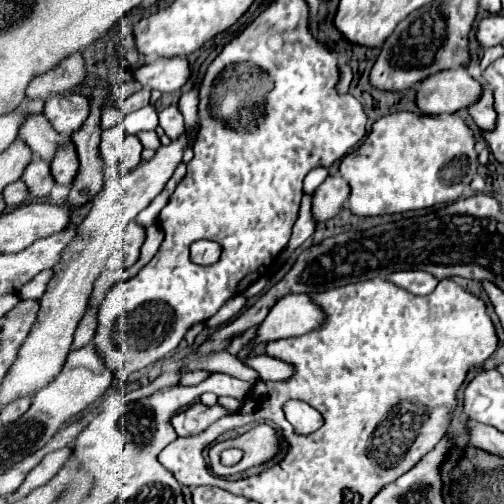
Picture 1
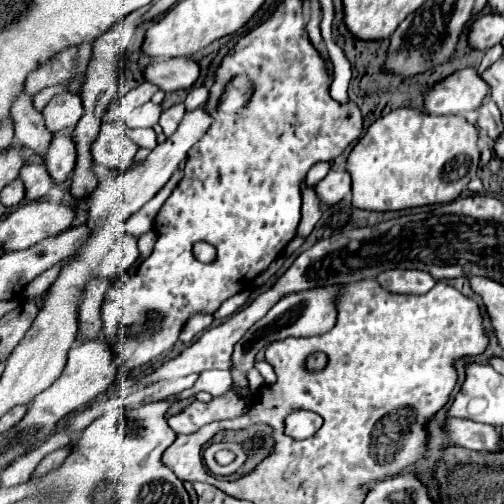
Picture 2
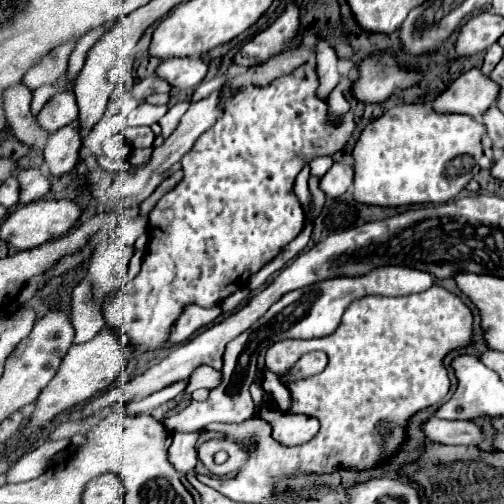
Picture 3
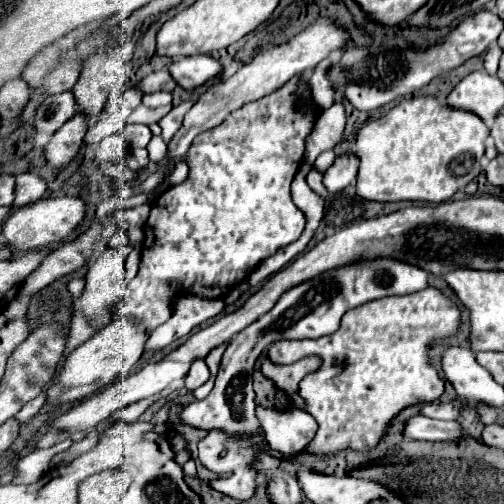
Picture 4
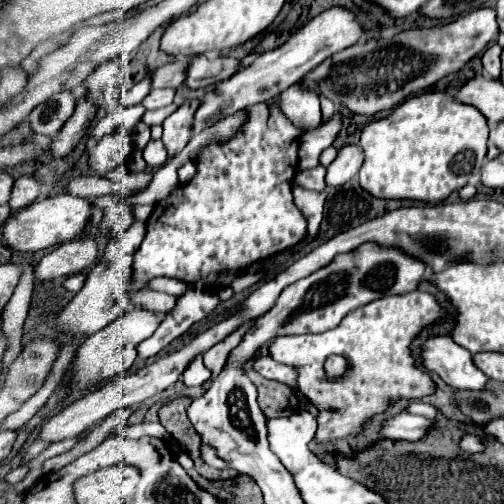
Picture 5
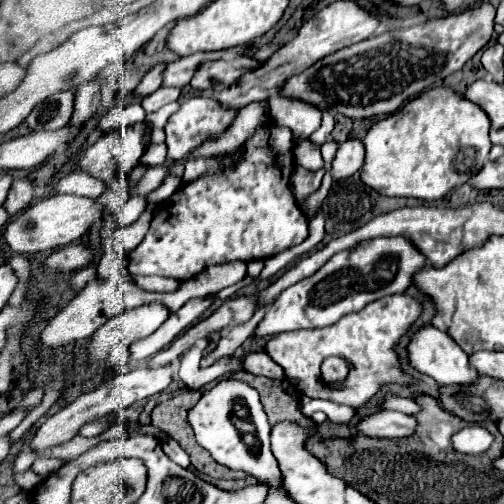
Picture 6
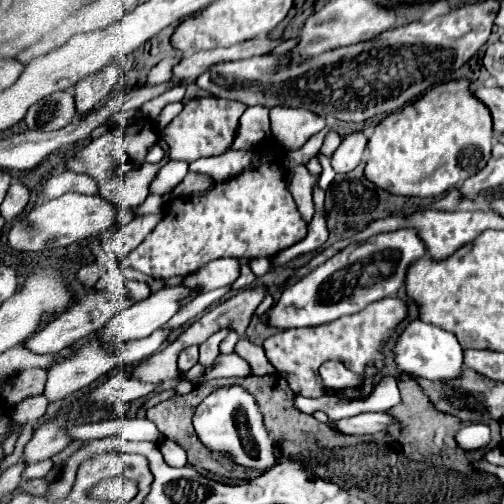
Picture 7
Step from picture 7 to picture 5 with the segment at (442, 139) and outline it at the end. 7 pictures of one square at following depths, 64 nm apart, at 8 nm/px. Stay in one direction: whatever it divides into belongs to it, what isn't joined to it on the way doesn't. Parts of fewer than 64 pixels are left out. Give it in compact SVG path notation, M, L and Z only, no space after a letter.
M426 92L408 98L390 116L368 124L362 130L360 146L364 150L364 164L360 168L360 186L376 198L408 198L422 202L442 202L454 190L460 190L474 176L480 174L484 156L488 152L488 124L486 118L468 104L450 98L444 92Z

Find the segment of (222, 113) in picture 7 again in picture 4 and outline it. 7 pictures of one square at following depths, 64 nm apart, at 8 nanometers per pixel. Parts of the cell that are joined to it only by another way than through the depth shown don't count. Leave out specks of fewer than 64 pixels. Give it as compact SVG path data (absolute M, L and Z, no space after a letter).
M190 100L174 106L172 112L166 114L166 116L158 122L160 128L162 128L162 140L164 140L166 144L170 144L170 140L174 138L174 134L182 128L182 120L184 120L184 114L188 112L188 108L190 108Z

